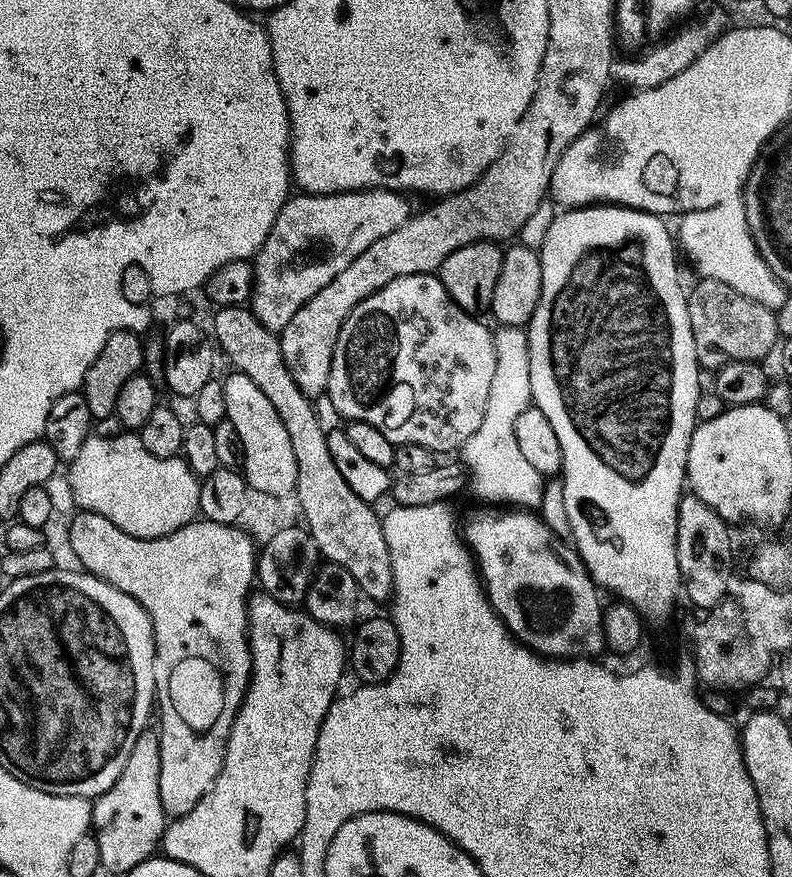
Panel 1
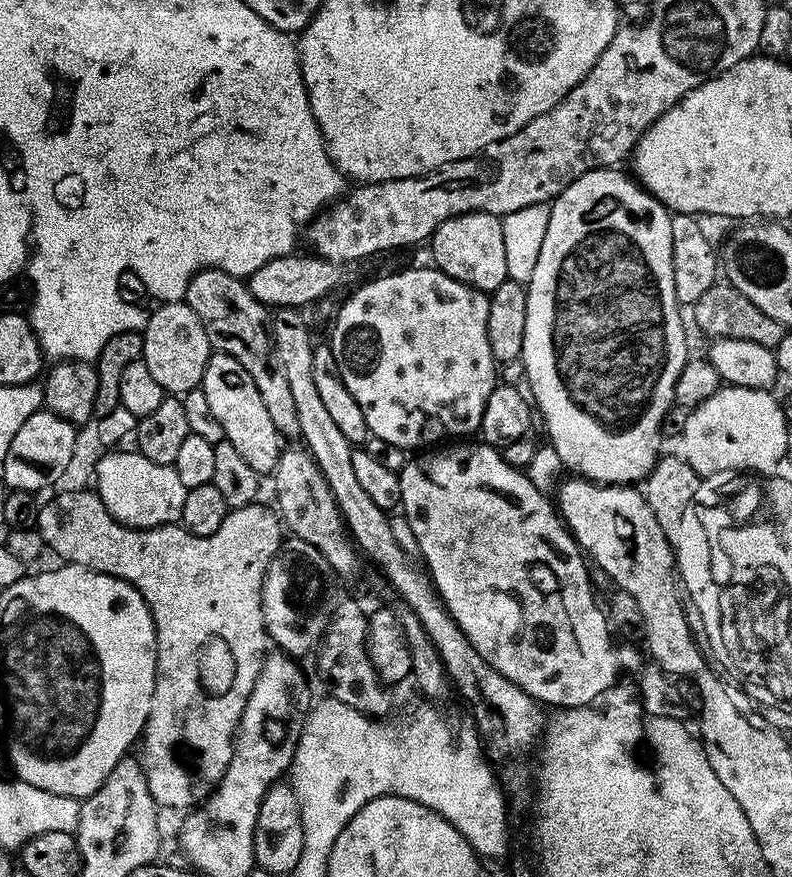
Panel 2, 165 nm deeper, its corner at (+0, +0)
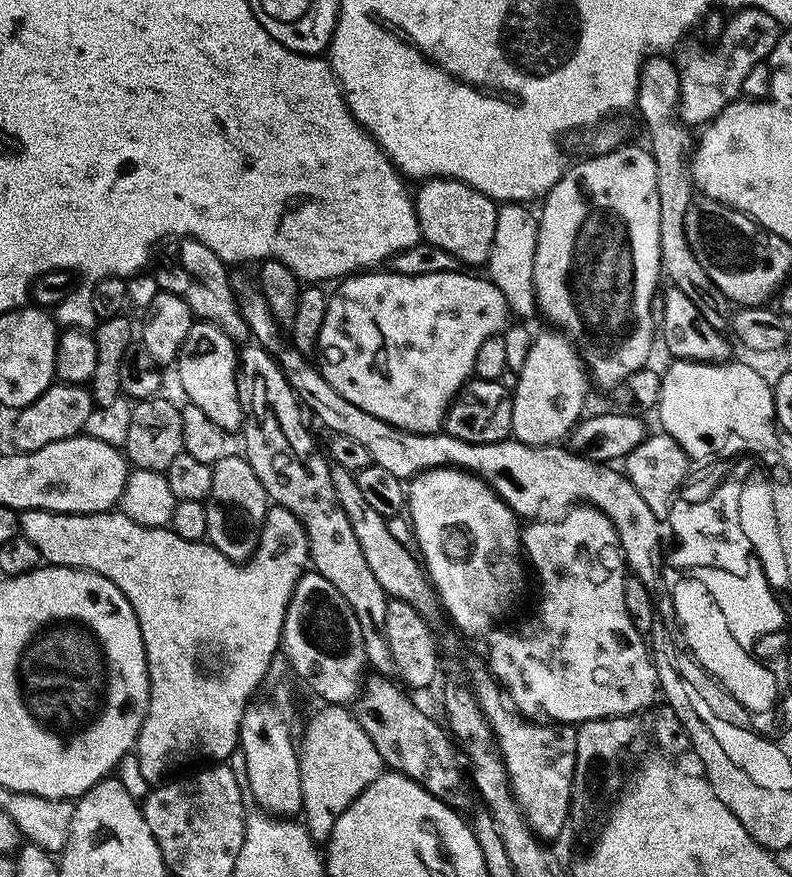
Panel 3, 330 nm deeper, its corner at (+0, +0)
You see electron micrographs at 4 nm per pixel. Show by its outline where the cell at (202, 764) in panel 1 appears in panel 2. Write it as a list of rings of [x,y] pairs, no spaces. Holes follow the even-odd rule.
[[[95,491],[82,493],[62,493],[53,495],[52,501],[46,503],[40,510],[40,522],[38,531],[42,534],[47,551],[52,552],[56,556],[61,556],[63,563],[68,566],[78,568],[88,568],[91,572],[101,572],[107,576],[113,576],[119,580],[124,580],[130,586],[134,586],[134,590],[138,590],[138,594],[142,594],[142,598],[150,606],[152,617],[156,623],[156,641],[158,642],[158,666],[156,667],[156,689],[154,690],[154,702],[150,710],[150,718],[148,719],[148,727],[144,729],[142,737],[142,748],[144,744],[144,756],[142,755],[142,763],[144,773],[150,782],[150,794],[154,798],[154,802],[161,808],[171,808],[173,813],[187,813],[189,810],[195,809],[197,806],[203,805],[204,801],[209,796],[213,795],[219,789],[220,783],[224,781],[226,770],[230,770],[230,762],[234,758],[234,750],[236,749],[236,734],[240,730],[240,724],[244,714],[238,714],[238,722],[234,722],[236,718],[230,718],[230,724],[198,724],[196,718],[208,718],[208,716],[198,716],[200,714],[200,704],[204,702],[202,696],[198,694],[198,686],[196,686],[196,676],[186,676],[186,674],[194,674],[196,672],[196,660],[200,658],[198,654],[202,652],[202,646],[206,644],[206,638],[212,636],[220,636],[224,638],[226,644],[232,644],[234,648],[238,648],[236,652],[242,652],[242,674],[246,674],[246,678],[242,682],[232,682],[234,688],[246,692],[246,694],[228,694],[224,696],[224,700],[240,700],[242,704],[250,702],[250,694],[254,694],[254,686],[258,686],[258,678],[264,669],[264,662],[270,652],[270,641],[268,638],[268,627],[264,624],[264,583],[266,582],[266,574],[270,570],[270,566],[274,562],[274,558],[280,553],[280,547],[284,545],[286,539],[286,529],[277,513],[272,512],[268,508],[263,508],[263,503],[257,502],[246,506],[245,508],[237,508],[229,511],[226,522],[222,522],[222,530],[218,530],[218,534],[210,534],[209,536],[195,536],[190,534],[183,526],[169,526],[167,528],[127,528],[125,524],[120,524],[110,514],[110,510],[106,510],[106,506],[102,502],[102,498]]]

